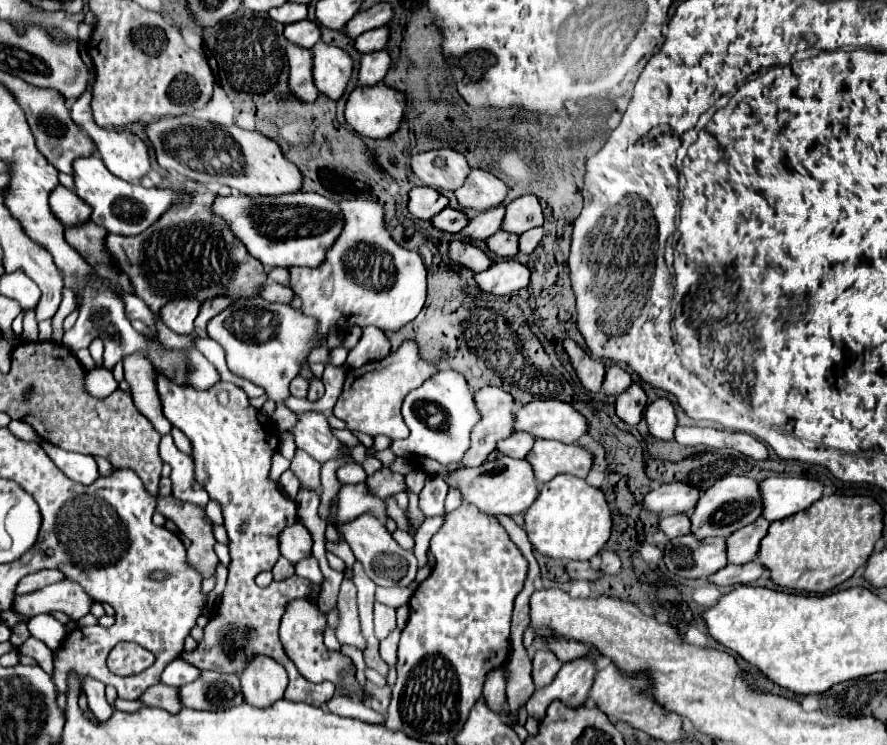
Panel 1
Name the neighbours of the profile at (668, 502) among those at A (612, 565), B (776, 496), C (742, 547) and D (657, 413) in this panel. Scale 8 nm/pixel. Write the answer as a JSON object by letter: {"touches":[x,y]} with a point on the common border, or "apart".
{"A":"apart","B":"apart","C":"apart","D":"apart"}

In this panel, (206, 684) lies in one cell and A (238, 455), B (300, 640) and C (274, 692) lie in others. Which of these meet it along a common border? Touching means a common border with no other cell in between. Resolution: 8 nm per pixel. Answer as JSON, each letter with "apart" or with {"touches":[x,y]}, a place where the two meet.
{"A":{"touches":[220,671]},"B":"apart","C":{"touches":[241,688]}}

